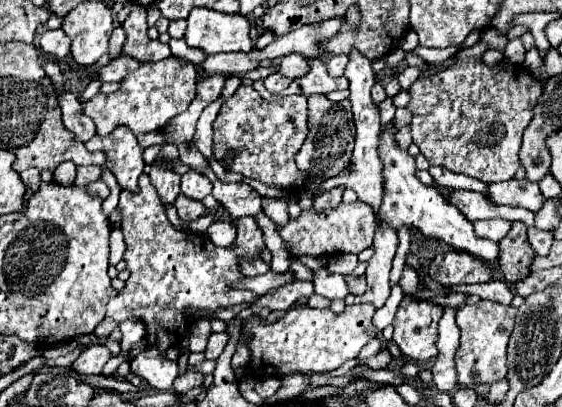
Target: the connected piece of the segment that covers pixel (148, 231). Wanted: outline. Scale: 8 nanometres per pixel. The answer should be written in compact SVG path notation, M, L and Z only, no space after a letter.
M145 173L139 177L137 193L127 189L121 191L117 209L121 213L121 231L127 245L123 259L131 275L117 297L109 301L105 317L115 323L139 321L145 325L147 347L129 361L131 373L145 379L155 389L169 391L173 379L177 377L177 361L169 361L165 353L187 337L189 327L197 319L215 319L213 315L201 315L199 311L249 305L255 299L251 291L235 289L233 283L243 277L239 261L259 257L265 247L263 231L253 217L235 219L235 243L231 247L217 247L205 233L175 229L169 223L163 203Z

